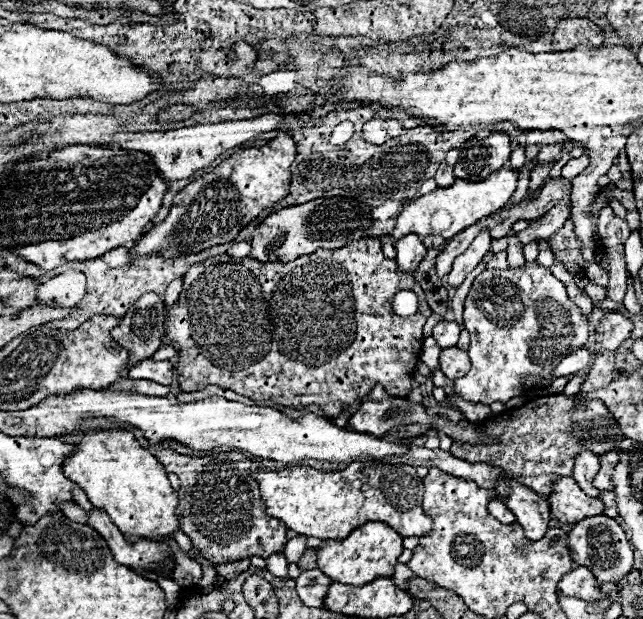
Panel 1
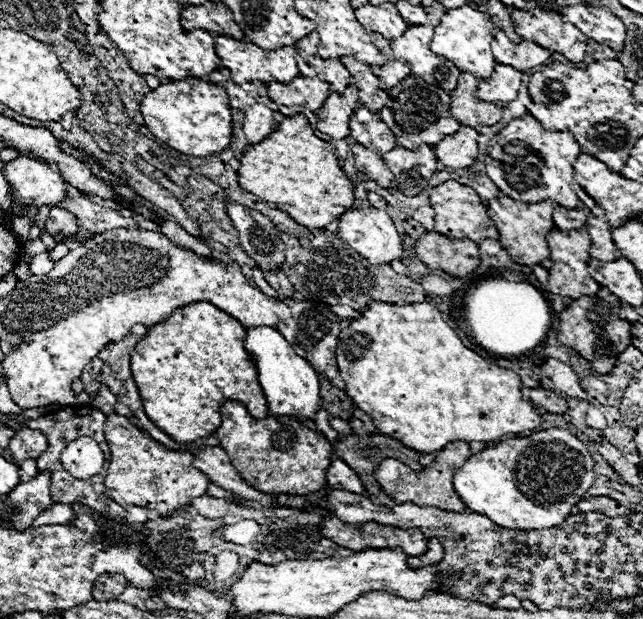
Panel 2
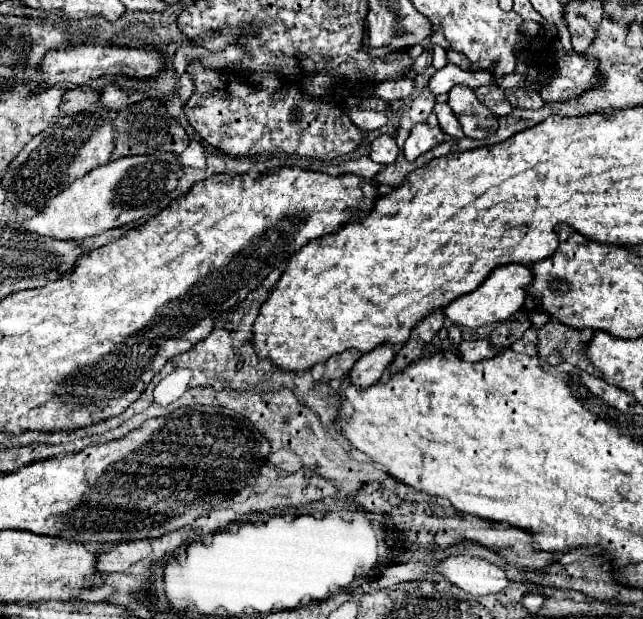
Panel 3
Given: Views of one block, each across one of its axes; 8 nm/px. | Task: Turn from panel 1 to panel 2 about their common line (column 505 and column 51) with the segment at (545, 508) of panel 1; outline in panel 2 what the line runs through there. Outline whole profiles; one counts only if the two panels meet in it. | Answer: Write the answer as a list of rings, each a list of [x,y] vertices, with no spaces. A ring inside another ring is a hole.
[[[44,470],[24,482],[18,484],[18,488],[14,488],[14,492],[10,492],[10,500],[14,504],[14,516],[12,522],[14,526],[6,526],[6,528],[14,528],[14,530],[26,530],[30,526],[30,522],[52,504],[52,496],[50,496],[50,470]]]

